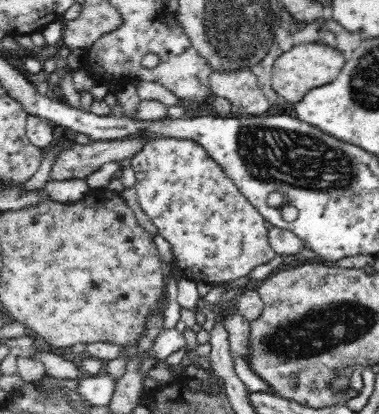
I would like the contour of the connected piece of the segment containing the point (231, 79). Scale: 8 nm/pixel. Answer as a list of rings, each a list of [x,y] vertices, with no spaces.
[[[250,69],[222,73],[211,71],[210,87],[213,96],[224,97],[250,116],[266,115],[270,105],[258,85],[256,74]]]

